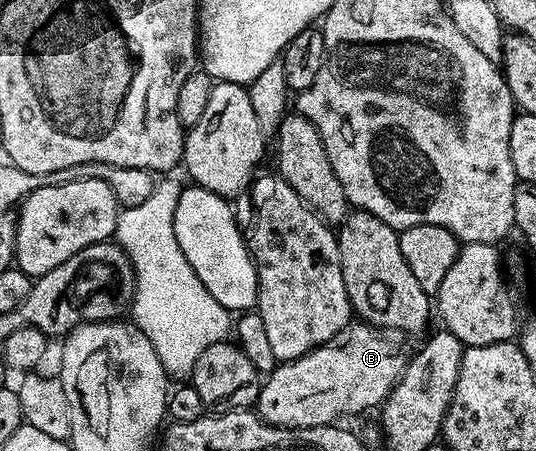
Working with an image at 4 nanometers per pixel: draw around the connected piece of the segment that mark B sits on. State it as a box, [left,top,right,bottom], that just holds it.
[256,322,408,428]

